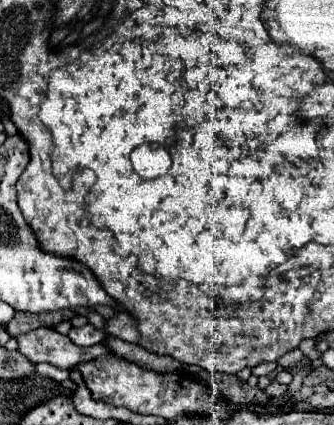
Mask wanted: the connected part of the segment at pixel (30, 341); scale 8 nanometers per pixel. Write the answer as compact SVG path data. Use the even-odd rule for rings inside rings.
M48 327L28 331L20 337L16 337L16 341L18 341L18 351L28 361L32 361L32 363L46 361L60 369L72 369L76 363L92 361L100 355L110 353L102 343L98 343L94 347L92 345L78 347L68 337L64 337L58 331L48 329Z

